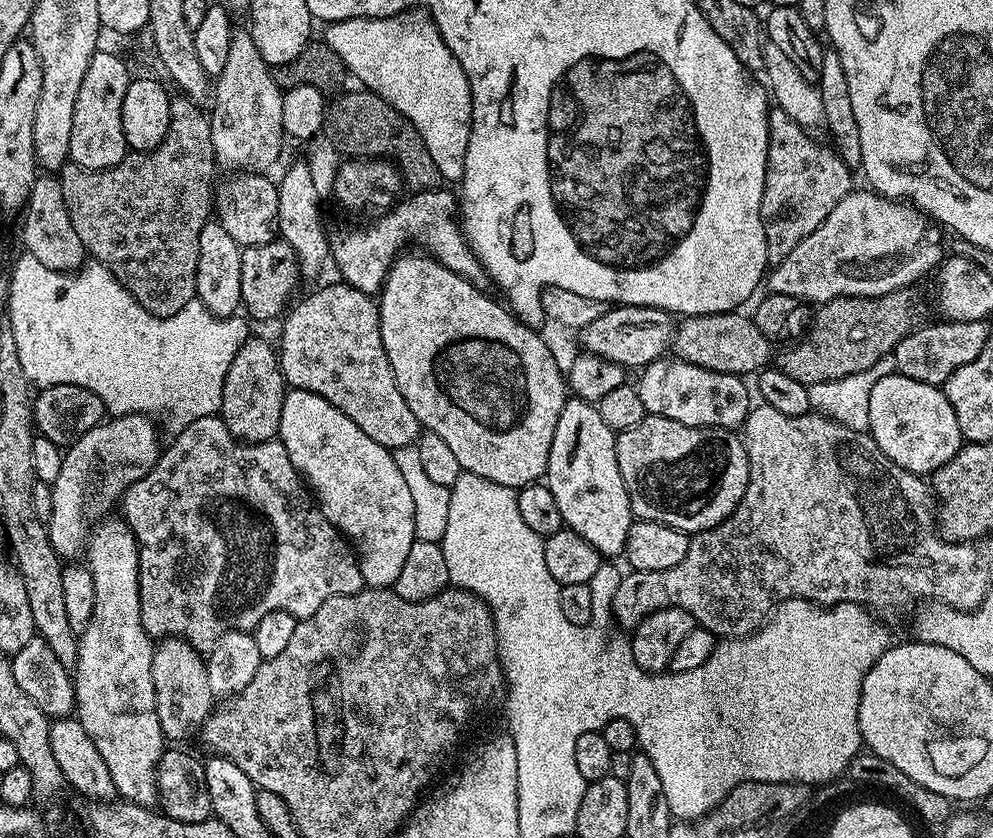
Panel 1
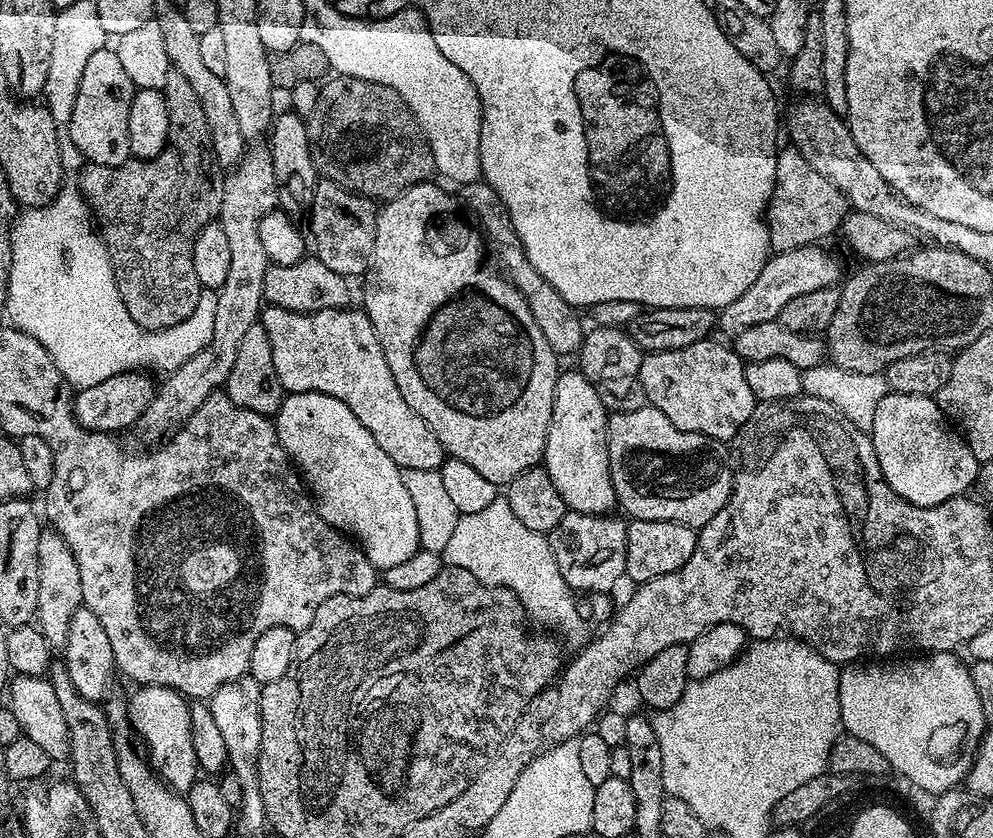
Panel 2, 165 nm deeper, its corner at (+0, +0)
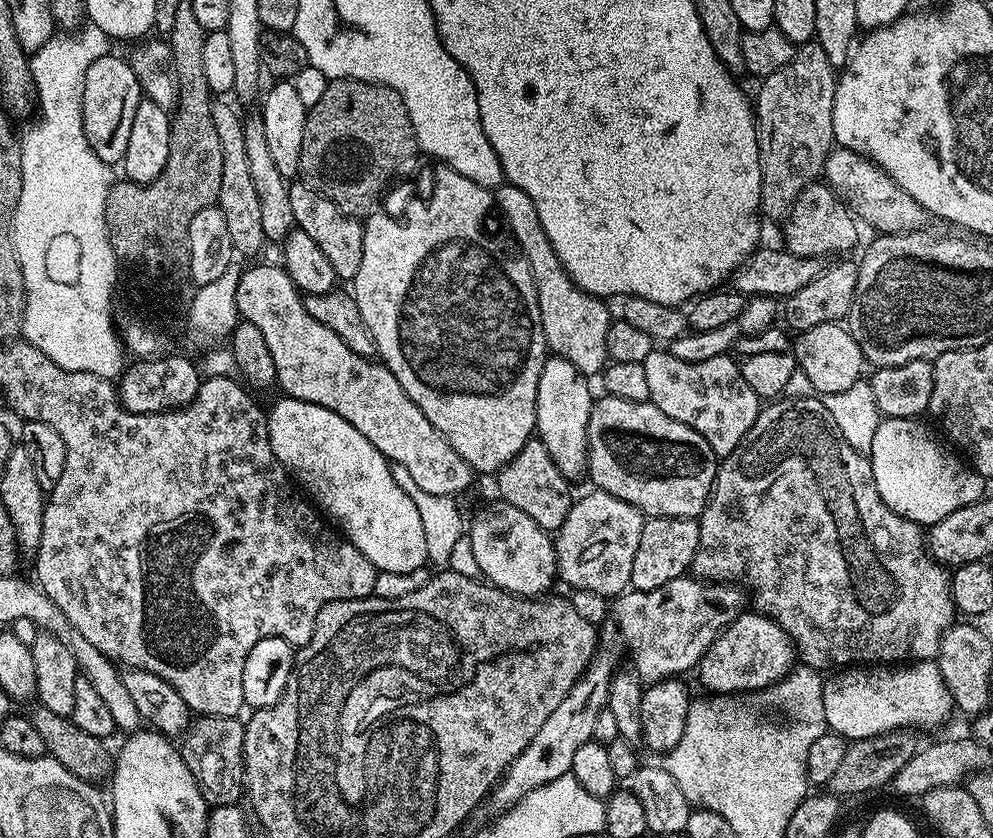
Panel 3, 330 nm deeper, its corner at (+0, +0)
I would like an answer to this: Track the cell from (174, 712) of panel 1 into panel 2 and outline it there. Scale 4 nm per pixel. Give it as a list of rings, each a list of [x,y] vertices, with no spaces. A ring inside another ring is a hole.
[[[145,684],[135,689],[132,697],[127,697],[128,723],[131,731],[148,747],[147,759],[153,769],[171,787],[187,789],[189,783],[198,776],[198,765],[194,754],[194,738],[190,722],[190,704],[173,688]]]

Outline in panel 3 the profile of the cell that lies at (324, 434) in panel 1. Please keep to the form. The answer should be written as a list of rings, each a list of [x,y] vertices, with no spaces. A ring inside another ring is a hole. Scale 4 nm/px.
[[[292,396],[280,398],[272,409],[267,409],[266,415],[270,446],[278,462],[288,469],[293,481],[301,489],[308,488],[307,495],[329,521],[337,520],[340,523],[339,531],[365,559],[379,571],[394,574],[406,574],[428,564],[426,533],[422,530],[422,517],[418,515],[418,506],[414,506],[406,490],[402,490],[402,486],[394,482],[389,460],[370,441],[362,438],[362,434],[358,434],[358,430],[354,430],[354,426],[350,426],[346,418],[334,414],[334,410],[326,410],[326,406],[296,400]]]

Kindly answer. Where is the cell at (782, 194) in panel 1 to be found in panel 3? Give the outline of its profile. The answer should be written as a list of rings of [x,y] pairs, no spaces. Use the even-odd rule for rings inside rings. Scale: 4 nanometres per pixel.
[[[817,182],[802,190],[802,194],[788,211],[782,227],[784,227],[783,247],[802,258],[825,258],[824,256],[832,255],[835,257],[837,254],[851,253],[848,251],[856,247],[859,249],[869,239],[870,234],[864,221],[860,220],[852,208],[824,182]]]

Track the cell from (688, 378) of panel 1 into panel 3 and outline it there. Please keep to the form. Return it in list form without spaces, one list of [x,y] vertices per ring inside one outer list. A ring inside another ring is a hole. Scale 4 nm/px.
[[[653,350],[646,354],[643,366],[650,403],[658,406],[666,418],[674,418],[674,422],[698,430],[718,458],[730,455],[758,418],[762,398],[750,390],[731,355],[706,358],[706,362],[682,362],[682,358],[674,358],[671,350]]]

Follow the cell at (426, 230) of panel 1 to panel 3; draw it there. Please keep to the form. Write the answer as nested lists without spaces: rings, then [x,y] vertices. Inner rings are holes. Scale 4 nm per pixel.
[[[505,182],[495,189],[494,204],[499,211],[500,208],[504,211],[507,231],[516,240],[532,271],[544,341],[548,344],[549,353],[566,358],[566,362],[570,362],[583,376],[599,377],[609,363],[606,330],[610,315],[608,316],[608,308],[604,305],[607,303],[601,297],[583,292],[570,278],[558,254],[554,254],[550,238],[546,238],[546,230],[542,230],[542,218],[538,218],[538,210],[534,207],[534,198],[530,198],[526,190]]]

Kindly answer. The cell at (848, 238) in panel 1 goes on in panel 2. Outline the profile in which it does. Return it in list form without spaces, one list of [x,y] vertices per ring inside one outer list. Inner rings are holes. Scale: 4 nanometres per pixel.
[[[808,244],[804,248],[769,255],[766,266],[762,266],[762,274],[758,274],[750,290],[746,290],[742,298],[734,298],[730,306],[719,309],[719,331],[729,332],[729,337],[735,338],[742,330],[750,330],[750,326],[758,326],[758,322],[777,319],[782,306],[798,298],[798,294],[810,294],[810,290],[830,288],[839,285],[841,280],[840,264],[824,249],[824,246]]]

